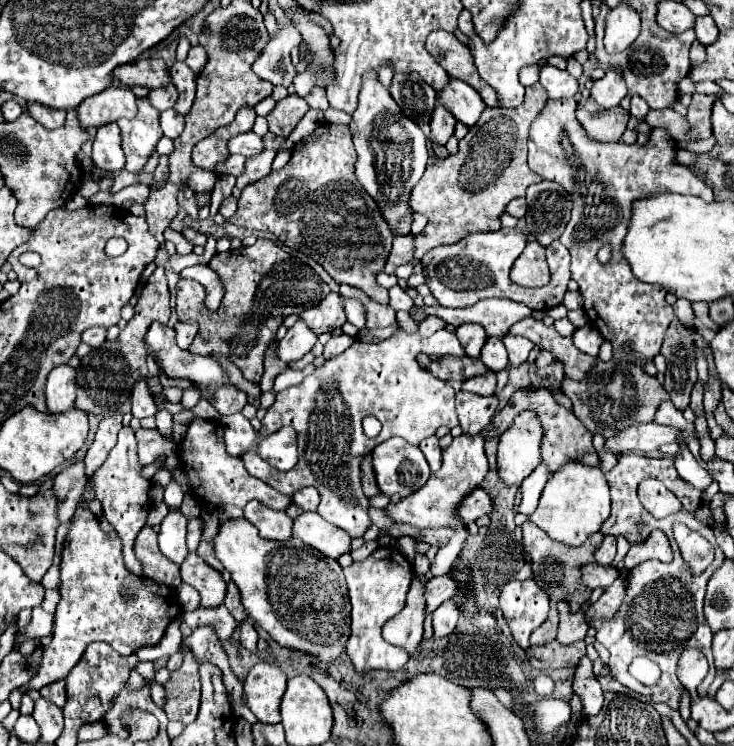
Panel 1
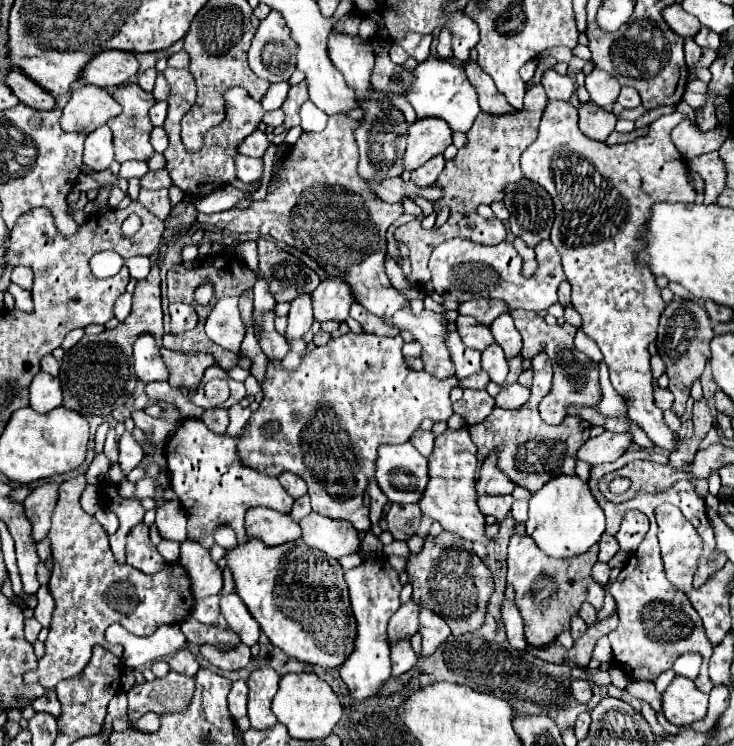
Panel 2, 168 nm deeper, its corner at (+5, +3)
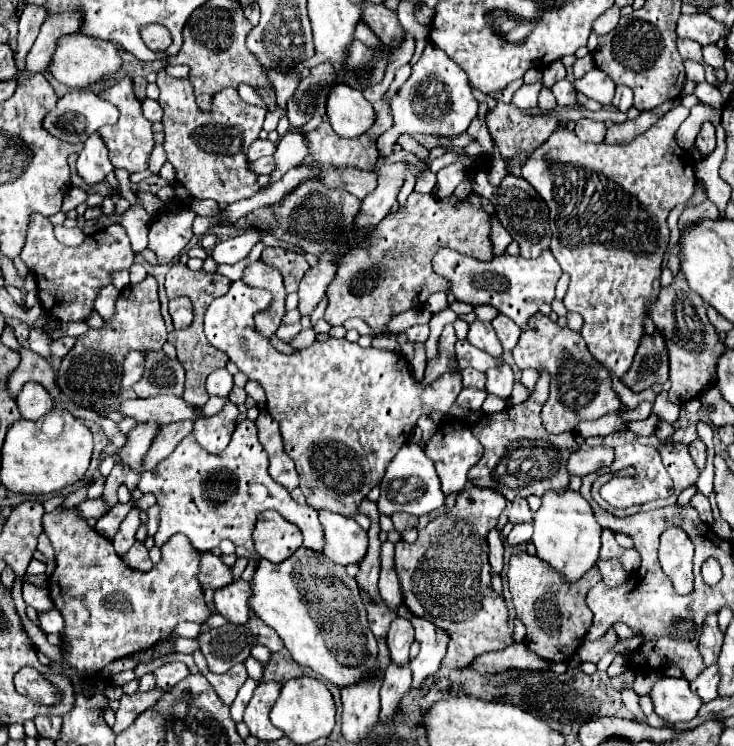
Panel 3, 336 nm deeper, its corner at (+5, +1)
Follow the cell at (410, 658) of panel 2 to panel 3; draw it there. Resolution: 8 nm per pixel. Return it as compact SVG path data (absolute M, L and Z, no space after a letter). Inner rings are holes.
M388 666L384 674L384 684L380 688L380 720L388 720L394 716L400 698L408 692L412 684L412 672L410 666Z

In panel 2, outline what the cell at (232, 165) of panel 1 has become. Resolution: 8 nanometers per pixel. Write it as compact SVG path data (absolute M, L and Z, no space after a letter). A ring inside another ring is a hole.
M238 154L236 156L236 170L238 170L238 180L256 182L256 180L262 178L264 160L262 158L248 158L248 156Z

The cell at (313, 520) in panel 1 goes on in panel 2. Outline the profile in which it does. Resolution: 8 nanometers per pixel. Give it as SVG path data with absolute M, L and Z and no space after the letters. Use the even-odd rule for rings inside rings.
M312 512L300 520L300 528L302 528L302 540L308 546L322 550L324 554L336 560L360 550L358 532L346 520L332 520Z

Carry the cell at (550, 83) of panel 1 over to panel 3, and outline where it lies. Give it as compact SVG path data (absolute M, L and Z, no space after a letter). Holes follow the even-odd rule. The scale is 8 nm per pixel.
M558 80L554 86L552 86L552 94L556 96L556 102L560 106L570 106L570 104L576 104L576 88L572 86L570 80Z

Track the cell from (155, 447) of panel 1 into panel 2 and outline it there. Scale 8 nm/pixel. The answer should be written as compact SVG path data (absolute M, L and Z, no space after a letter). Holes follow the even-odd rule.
M124 432L120 438L120 456L118 456L118 466L122 468L122 472L128 474L130 470L134 470L142 458L144 458L144 452L140 444L132 438L130 432Z

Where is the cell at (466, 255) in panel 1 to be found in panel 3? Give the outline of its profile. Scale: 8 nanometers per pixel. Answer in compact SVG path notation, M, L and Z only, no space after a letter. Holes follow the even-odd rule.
M440 248L432 258L432 268L436 270L436 274L448 280L450 292L458 302L466 302L472 306L490 304L498 312L512 318L520 328L526 326L528 318L534 316L542 304L552 304L556 282L562 276L562 268L550 250L546 250L536 260L500 254L488 262L478 262L476 258L460 254L452 248Z

